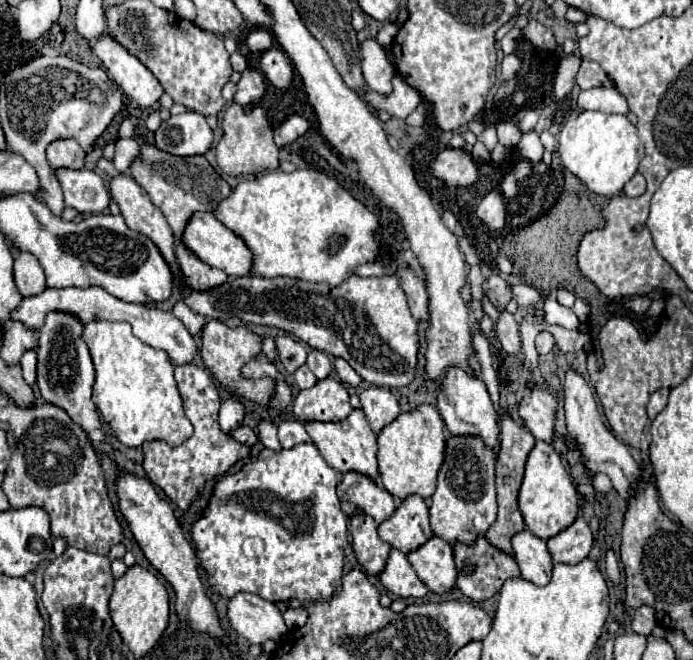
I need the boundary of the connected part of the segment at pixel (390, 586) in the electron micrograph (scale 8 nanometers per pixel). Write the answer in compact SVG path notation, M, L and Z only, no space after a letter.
M394 547L390 549L386 565L380 571L378 579L396 597L424 597L428 593L428 589L408 563L406 555L402 551L396 551Z

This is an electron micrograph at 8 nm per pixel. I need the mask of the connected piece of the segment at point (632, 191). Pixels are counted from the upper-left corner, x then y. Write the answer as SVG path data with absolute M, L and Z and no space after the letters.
M636 173L628 183L626 183L626 187L624 187L624 193L628 195L628 197L638 197L638 195L642 195L646 191L646 179L640 175L640 173Z

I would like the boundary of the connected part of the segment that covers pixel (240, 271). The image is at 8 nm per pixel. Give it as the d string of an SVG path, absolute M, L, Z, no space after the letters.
M196 213L186 225L184 243L204 263L208 263L210 267L218 267L228 275L238 277L238 275L250 275L250 271L252 271L252 261L254 261L252 251L246 247L244 239L240 239L240 235L236 235L232 229L224 227L214 217L214 213Z

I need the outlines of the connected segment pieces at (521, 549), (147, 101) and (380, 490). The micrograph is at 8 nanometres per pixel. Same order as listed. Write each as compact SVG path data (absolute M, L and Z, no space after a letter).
M528 529L516 533L512 537L514 559L520 567L524 579L536 585L548 585L552 575L552 557L548 553L546 541L530 533Z
M102 33L92 45L92 53L104 63L110 79L142 109L152 107L162 97L164 89L152 71L148 71L126 47L116 43L112 35Z
M356 471L344 473L336 491L342 503L342 511L348 517L356 513L366 513L374 517L376 523L382 523L396 509L394 497L378 481Z

